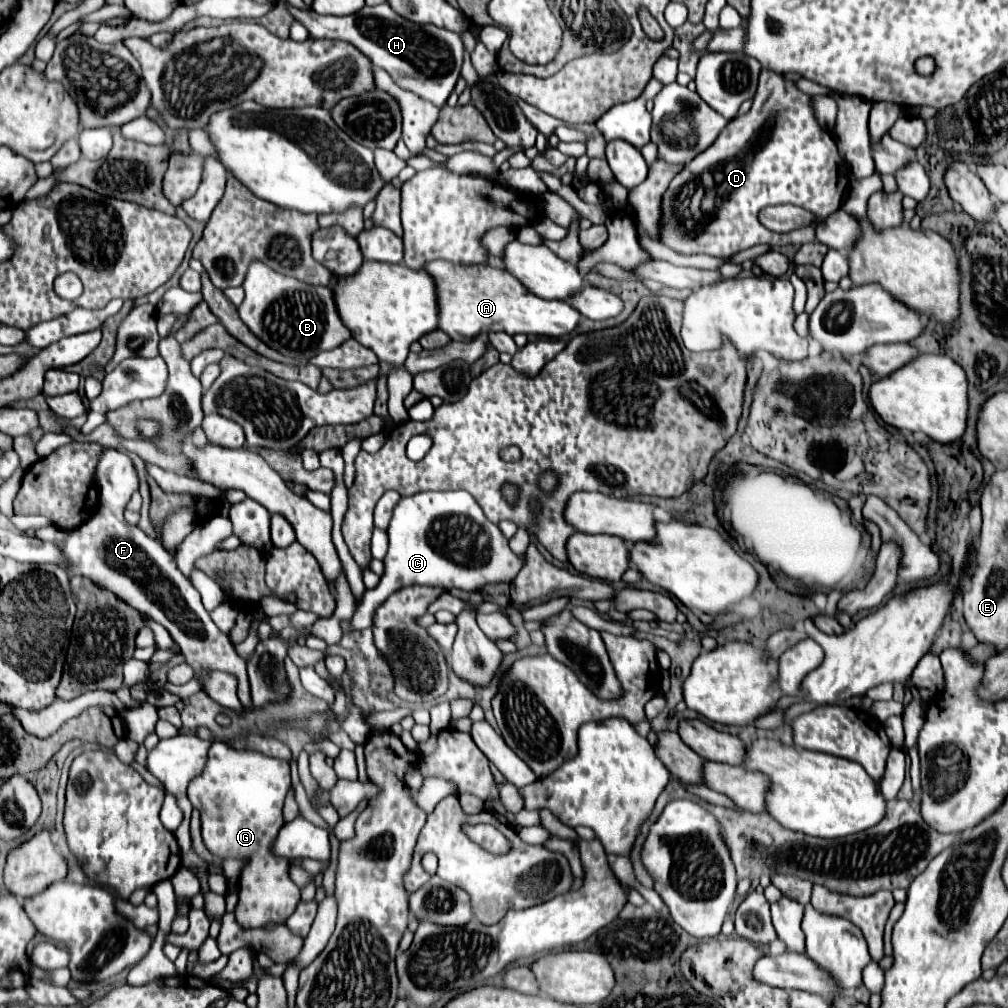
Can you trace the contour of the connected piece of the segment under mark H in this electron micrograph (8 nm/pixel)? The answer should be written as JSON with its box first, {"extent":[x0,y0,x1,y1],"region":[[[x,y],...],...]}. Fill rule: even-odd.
{"extent":[285,3,463,107],"region":[[[285,3],[287,11],[295,21],[305,25],[311,37],[317,39],[341,39],[349,41],[357,49],[361,49],[377,67],[389,71],[389,75],[403,87],[413,91],[415,95],[431,101],[437,107],[443,107],[455,83],[461,75],[463,65],[463,43],[461,37],[449,29],[441,29],[435,25],[413,25],[405,21],[387,3],[377,7],[363,7],[361,11],[345,17],[319,15],[313,9],[297,9]]]}

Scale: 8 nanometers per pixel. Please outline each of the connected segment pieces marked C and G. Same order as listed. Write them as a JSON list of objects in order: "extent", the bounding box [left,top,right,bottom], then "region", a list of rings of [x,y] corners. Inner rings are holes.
[{"extent":[351,491,525,631],"region":[[[427,491],[403,497],[397,503],[389,525],[385,575],[375,589],[365,591],[351,617],[351,629],[357,631],[369,627],[373,609],[377,609],[381,601],[401,587],[429,585],[441,589],[459,587],[477,591],[487,583],[511,583],[523,565],[525,555],[511,551],[501,529],[485,517],[479,503],[467,491]]]},{"extent":[187,741,301,929],"region":[[[215,741],[209,749],[209,763],[205,771],[192,779],[187,788],[187,796],[193,807],[201,811],[201,827],[203,827],[203,841],[205,847],[221,857],[221,859],[243,859],[245,865],[239,875],[239,901],[235,907],[235,919],[241,929],[265,929],[269,923],[285,923],[289,915],[297,909],[301,899],[299,887],[289,879],[287,859],[273,853],[273,843],[277,839],[279,829],[283,827],[283,799],[291,785],[289,777],[289,763],[277,757],[267,757],[255,749],[231,749],[225,741]]]}]

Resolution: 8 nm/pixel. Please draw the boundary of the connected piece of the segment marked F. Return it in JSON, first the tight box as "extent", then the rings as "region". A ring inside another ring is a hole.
{"extent":[59,509,253,709],"region":[[[101,509],[101,513],[69,531],[69,539],[59,545],[73,563],[71,573],[89,577],[93,583],[103,585],[131,607],[161,623],[171,633],[193,671],[225,671],[235,675],[239,701],[243,707],[253,709],[243,657],[239,657],[231,639],[211,621],[197,589],[175,567],[175,559],[165,553],[159,541],[147,537],[139,527],[129,525],[123,519],[123,511],[125,509]]]}

